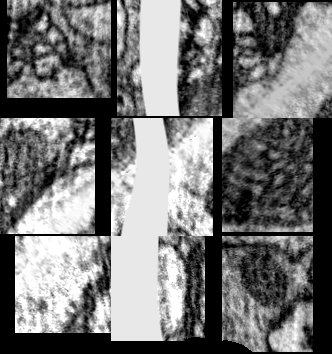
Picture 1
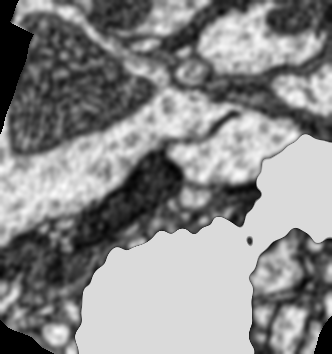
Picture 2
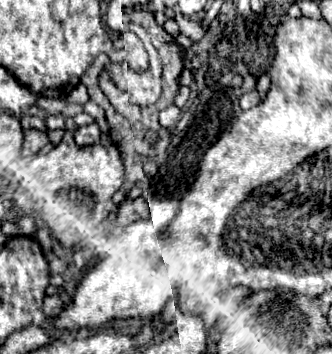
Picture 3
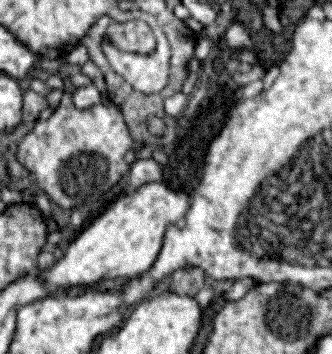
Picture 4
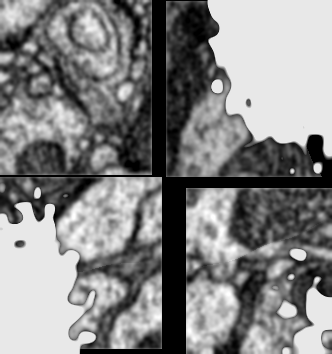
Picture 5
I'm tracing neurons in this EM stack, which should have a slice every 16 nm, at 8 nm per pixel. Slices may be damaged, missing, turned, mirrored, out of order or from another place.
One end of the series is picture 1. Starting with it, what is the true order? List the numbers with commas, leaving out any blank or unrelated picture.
1, 4, 3, 2, 5

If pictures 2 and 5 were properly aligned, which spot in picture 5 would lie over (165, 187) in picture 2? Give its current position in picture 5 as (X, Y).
(131, 150)

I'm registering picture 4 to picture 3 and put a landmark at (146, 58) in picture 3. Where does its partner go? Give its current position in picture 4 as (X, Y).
(155, 45)

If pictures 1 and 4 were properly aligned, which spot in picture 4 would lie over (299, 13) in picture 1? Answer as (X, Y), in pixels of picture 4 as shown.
(300, 32)

